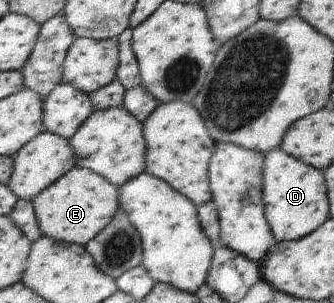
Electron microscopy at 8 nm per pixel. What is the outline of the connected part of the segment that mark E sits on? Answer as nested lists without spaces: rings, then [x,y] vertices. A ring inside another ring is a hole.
[[[78,165],[32,201],[44,236],[83,246],[98,237],[121,210],[119,188],[103,175]]]

